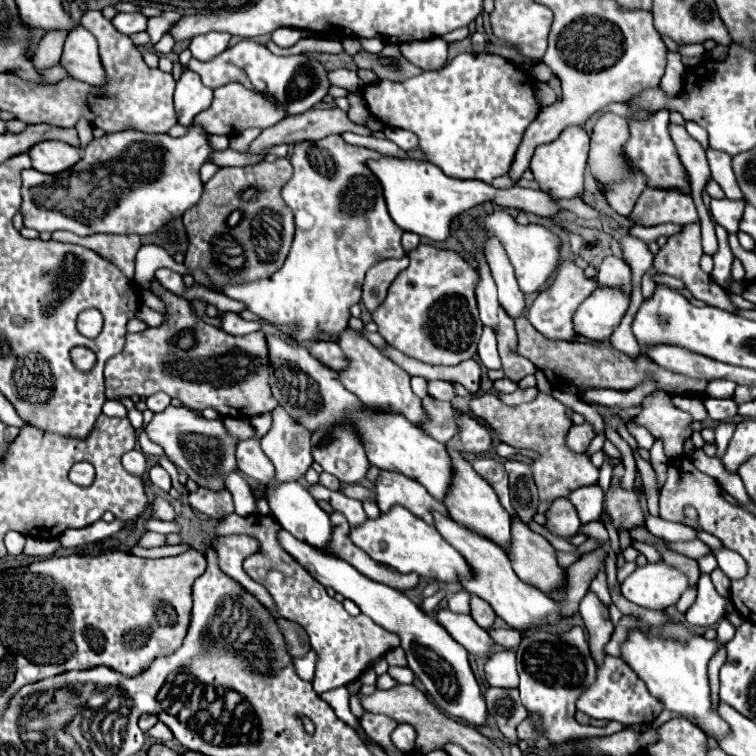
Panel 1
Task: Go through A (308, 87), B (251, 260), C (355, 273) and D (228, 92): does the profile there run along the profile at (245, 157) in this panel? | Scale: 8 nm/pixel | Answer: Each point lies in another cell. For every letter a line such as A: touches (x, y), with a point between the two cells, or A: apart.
A: touches (302, 112)
B: touches (241, 166)
C: touches (315, 140)
D: touches (276, 122)

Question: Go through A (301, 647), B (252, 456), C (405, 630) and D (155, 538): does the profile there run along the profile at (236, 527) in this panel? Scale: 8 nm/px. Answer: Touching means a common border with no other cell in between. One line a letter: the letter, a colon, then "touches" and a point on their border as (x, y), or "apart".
A: touches (303, 628)
B: apart
C: touches (297, 561)
D: apart

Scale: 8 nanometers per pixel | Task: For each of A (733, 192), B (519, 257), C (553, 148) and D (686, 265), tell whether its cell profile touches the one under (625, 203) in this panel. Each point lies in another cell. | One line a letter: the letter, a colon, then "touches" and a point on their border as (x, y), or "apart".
A: apart
B: apart
C: touches (588, 151)
D: apart

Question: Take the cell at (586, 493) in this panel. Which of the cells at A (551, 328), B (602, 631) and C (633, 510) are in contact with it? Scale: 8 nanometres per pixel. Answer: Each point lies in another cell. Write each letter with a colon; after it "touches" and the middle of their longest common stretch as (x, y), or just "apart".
A: apart
B: apart
C: touches (602, 506)

